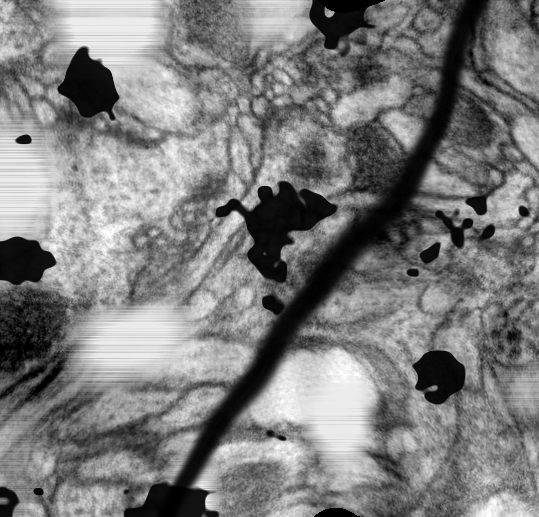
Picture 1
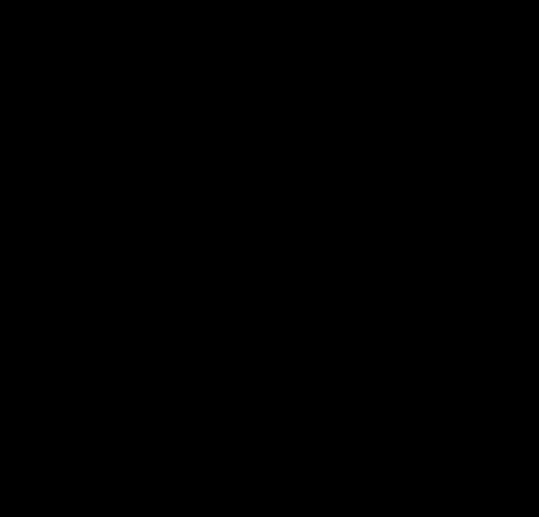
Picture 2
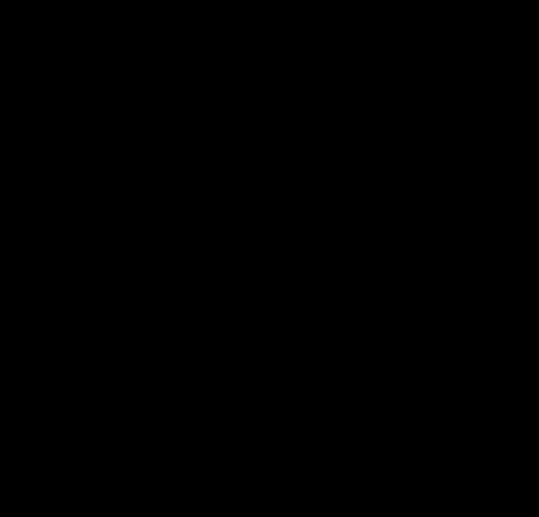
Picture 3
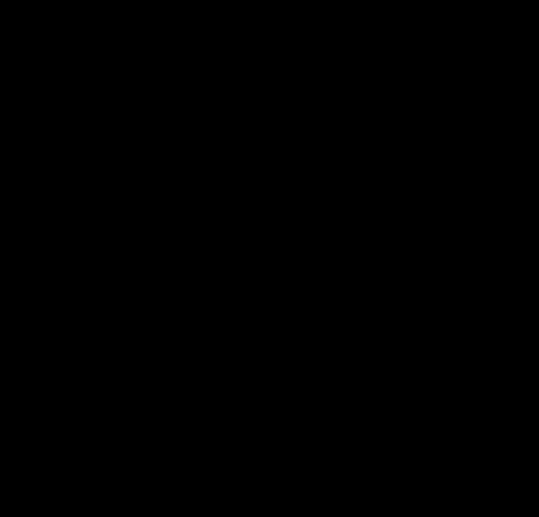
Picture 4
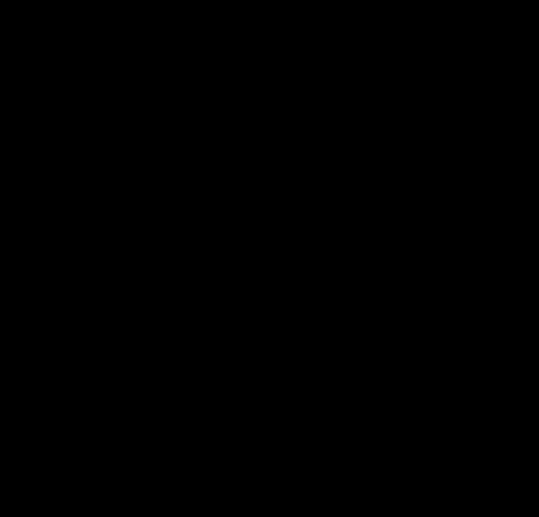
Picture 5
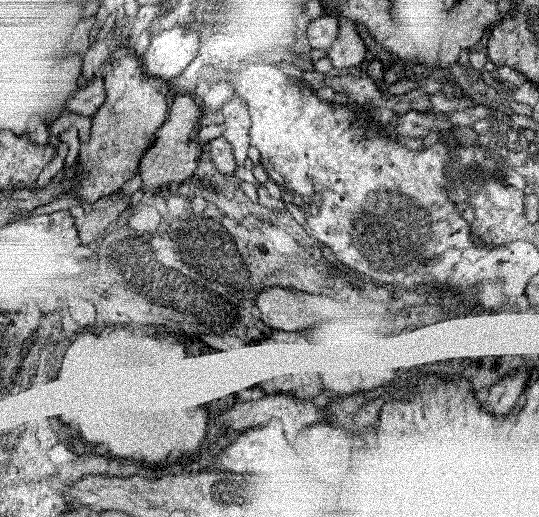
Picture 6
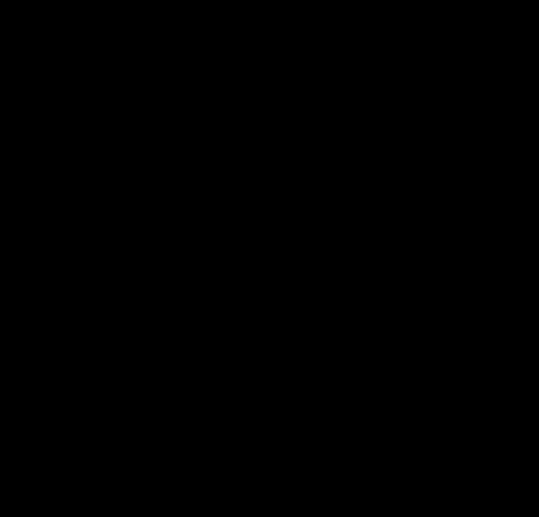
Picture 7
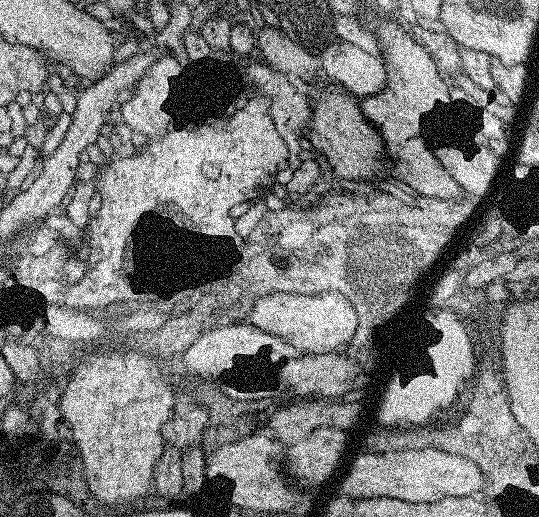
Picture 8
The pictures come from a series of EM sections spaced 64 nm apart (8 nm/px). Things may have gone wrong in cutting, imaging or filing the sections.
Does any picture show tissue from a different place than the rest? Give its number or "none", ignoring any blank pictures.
none

